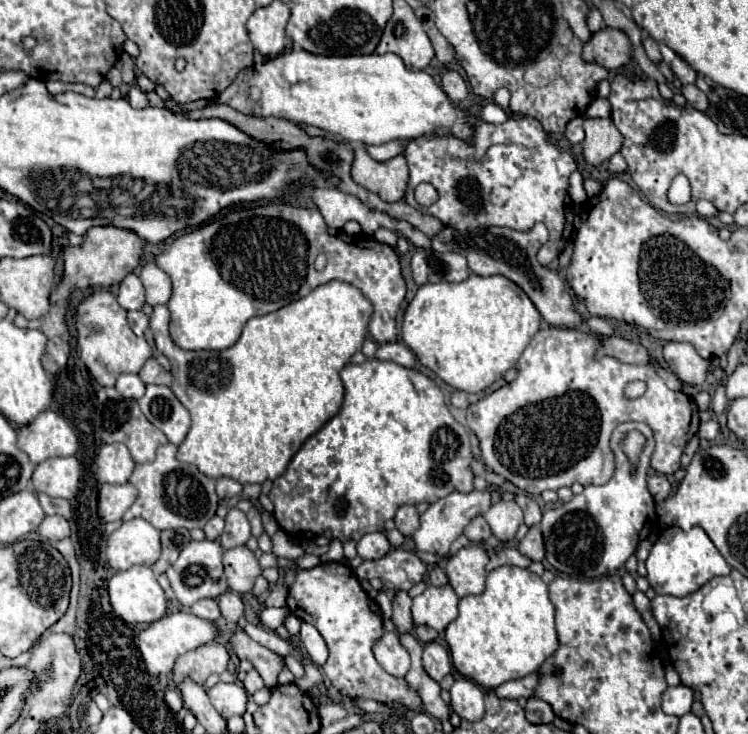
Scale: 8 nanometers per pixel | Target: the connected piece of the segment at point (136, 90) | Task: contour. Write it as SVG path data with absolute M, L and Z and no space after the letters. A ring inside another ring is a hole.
M132 87L130 89L130 93L128 93L128 101L130 101L130 105L134 107L134 109L144 109L144 107L148 107L148 99L146 99L146 93L140 89L140 87Z

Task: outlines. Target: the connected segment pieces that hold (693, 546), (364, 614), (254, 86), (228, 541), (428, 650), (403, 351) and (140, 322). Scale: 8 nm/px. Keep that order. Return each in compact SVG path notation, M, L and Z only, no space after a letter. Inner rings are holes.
M668 527L654 543L650 557L646 559L646 569L648 569L646 579L650 581L650 587L658 595L678 597L690 595L698 591L704 583L708 583L712 577L728 575L732 571L732 567L724 561L724 557L714 547L706 531L702 531L702 527L692 527L690 531L682 531L680 527Z
M322 563L306 571L298 569L294 583L288 587L286 606L300 620L312 623L324 637L330 649L324 675L342 695L350 699L370 697L380 703L402 701L418 707L418 693L412 691L404 679L386 673L372 655L372 645L376 637L382 635L382 613L352 573L344 563Z
M304 49L286 51L266 59L260 67L242 69L232 85L215 100L234 107L244 115L278 117L294 123L306 123L324 129L342 141L362 141L366 145L380 145L392 139L416 139L424 133L452 133L464 141L471 141L474 131L467 121L468 109L458 109L440 85L424 71L408 71L402 59L394 53L378 55L314 55Z
M236 507L230 509L226 515L226 529L220 537L220 545L224 549L234 549L238 545L246 545L248 539L250 539L250 523L246 515Z
M434 641L424 645L422 661L424 661L426 673L428 673L434 681L438 681L438 683L452 671L452 661L450 661L448 651L446 651L442 645L434 643Z
M398 341L378 345L378 349L376 349L376 359L394 361L394 363L404 365L404 367L410 367L410 369L414 369L414 365L416 365L414 353L412 353L406 345L402 345L402 343L398 343Z
M130 311L130 313L128 313L128 323L130 323L132 331L134 331L138 337L144 337L144 331L148 329L148 317L146 317L142 311Z

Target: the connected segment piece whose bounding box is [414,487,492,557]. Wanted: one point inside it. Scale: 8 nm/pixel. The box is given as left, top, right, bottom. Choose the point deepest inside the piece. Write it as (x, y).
(443, 521)

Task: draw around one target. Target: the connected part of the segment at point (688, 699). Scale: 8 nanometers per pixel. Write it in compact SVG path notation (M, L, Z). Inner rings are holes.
M678 685L678 687L668 687L668 691L662 695L662 707L668 715L686 715L692 709L694 701L694 691L690 687Z

